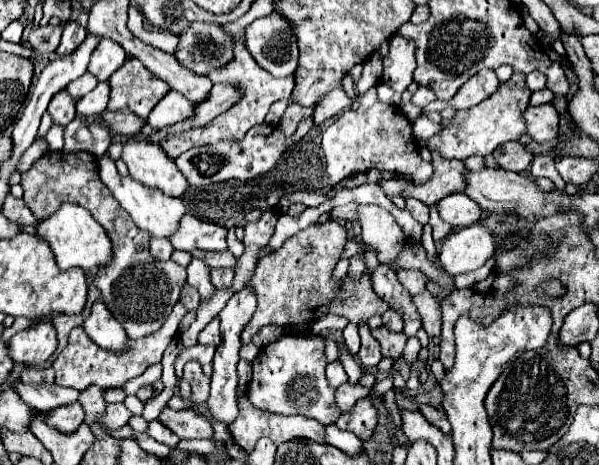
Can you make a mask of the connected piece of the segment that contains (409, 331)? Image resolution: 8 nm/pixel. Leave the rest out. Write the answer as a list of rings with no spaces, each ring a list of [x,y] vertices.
[[[388,265],[376,267],[372,271],[372,285],[374,285],[376,295],[402,315],[406,337],[416,337],[418,329],[422,327],[420,315],[412,303],[412,295],[400,285],[396,273]]]

